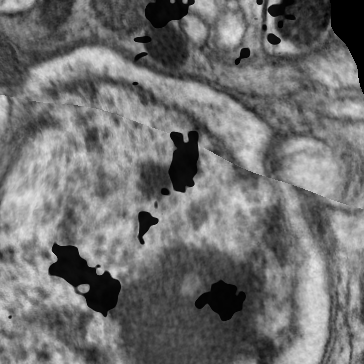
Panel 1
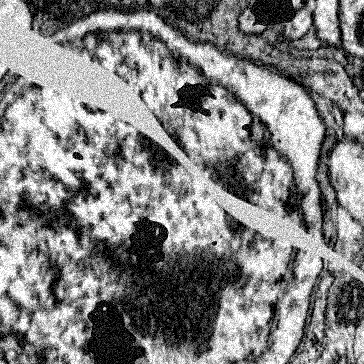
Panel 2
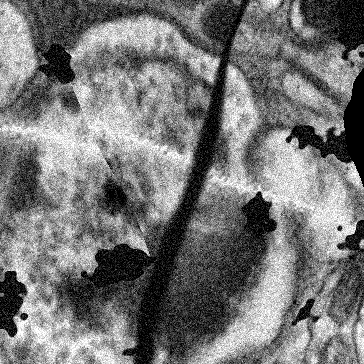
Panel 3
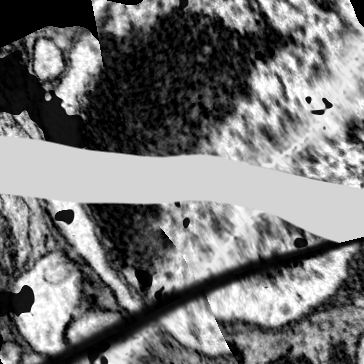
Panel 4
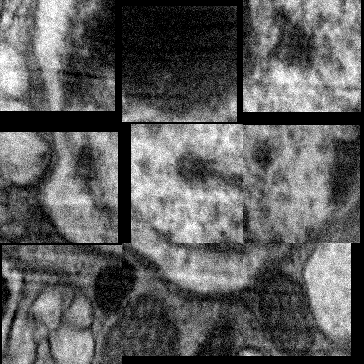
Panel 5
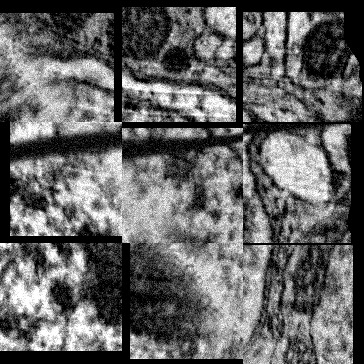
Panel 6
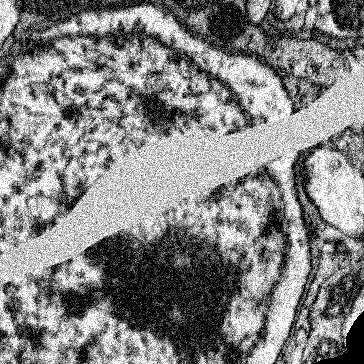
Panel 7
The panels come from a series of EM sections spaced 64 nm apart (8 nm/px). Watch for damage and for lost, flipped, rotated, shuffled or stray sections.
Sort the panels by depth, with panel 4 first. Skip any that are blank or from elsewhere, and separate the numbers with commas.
4, 3, 5, 1, 7, 6, 2

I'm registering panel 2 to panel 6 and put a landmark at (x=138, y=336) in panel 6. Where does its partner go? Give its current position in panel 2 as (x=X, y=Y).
(x=149, y=344)

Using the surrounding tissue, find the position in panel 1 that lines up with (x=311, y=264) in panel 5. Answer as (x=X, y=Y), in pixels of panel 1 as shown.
(x=6, y=107)

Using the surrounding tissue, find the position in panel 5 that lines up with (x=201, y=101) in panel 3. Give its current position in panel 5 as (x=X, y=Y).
(x=159, y=209)

